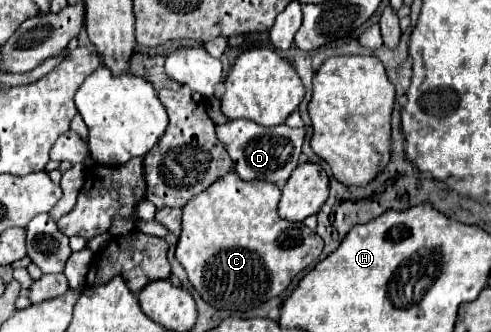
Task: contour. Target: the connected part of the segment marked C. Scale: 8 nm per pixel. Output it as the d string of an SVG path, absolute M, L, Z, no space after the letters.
M230 171L182 207L182 233L176 243L176 259L182 263L190 283L208 305L228 311L248 311L258 307L284 293L294 277L320 257L324 249L322 237L304 223L282 221L276 213L278 201L280 189L276 183L244 181L236 171Z

